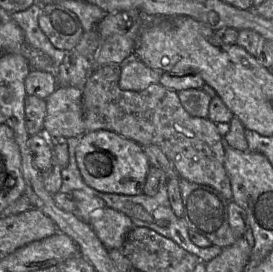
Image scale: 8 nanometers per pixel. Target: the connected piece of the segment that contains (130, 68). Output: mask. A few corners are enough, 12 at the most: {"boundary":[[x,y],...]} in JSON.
{"boundary":[[136,56],[121,64],[119,87],[142,91],[159,84],[161,71]]}

